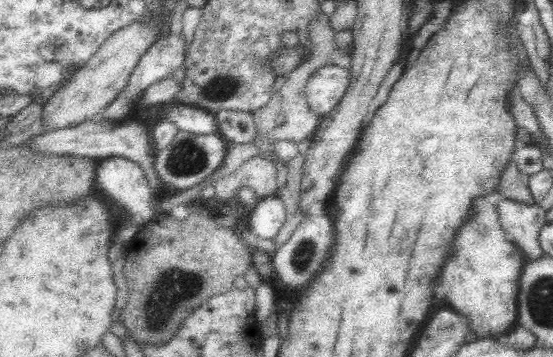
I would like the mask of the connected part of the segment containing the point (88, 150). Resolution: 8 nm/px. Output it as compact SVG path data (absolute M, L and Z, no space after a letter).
M98 119L86 120L81 124L62 128L49 129L31 136L25 142L25 147L29 147L37 155L61 155L79 158L91 158L102 160L107 157L123 157L136 162L144 170L148 184L153 191L153 196L157 199L161 194L161 181L153 167L155 152L149 137L149 128L143 122L119 122L118 124L107 125L99 122Z

